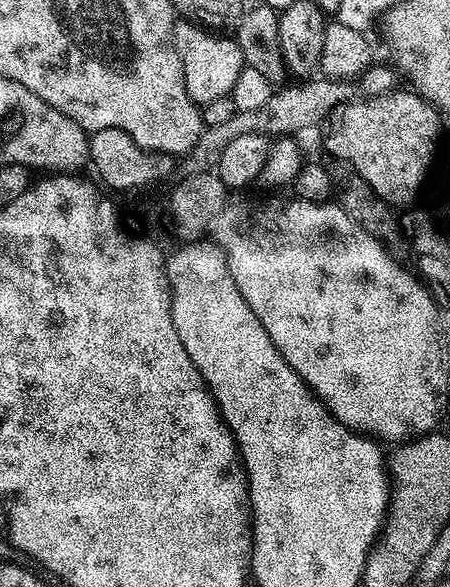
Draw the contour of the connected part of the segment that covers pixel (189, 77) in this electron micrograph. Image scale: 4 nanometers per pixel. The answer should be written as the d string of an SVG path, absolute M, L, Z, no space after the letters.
M178 21L174 24L174 44L176 53L180 53L180 65L184 65L184 85L188 89L188 97L192 97L194 103L201 105L216 101L216 97L229 95L244 66L240 45L234 37L223 37L205 31L195 23Z

